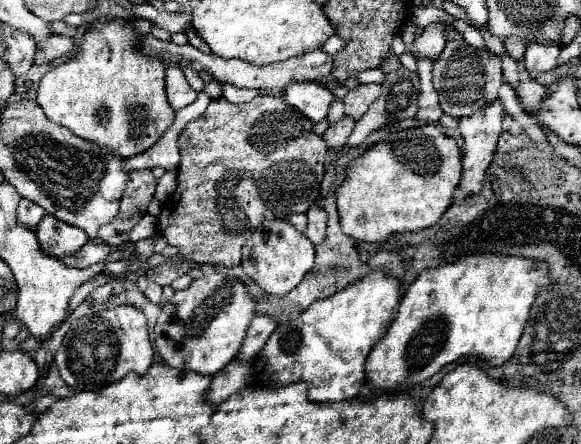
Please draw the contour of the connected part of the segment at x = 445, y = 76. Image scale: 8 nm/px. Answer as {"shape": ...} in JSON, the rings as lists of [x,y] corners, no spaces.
{"shape":[[[456,34],[446,42],[446,48],[434,62],[434,88],[440,94],[440,106],[446,114],[454,118],[474,114],[476,110],[488,106],[492,98],[498,98],[500,84],[502,84],[500,56],[490,50],[470,48],[466,40],[456,38]]]}

